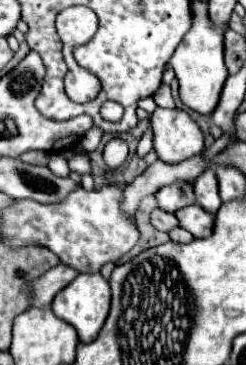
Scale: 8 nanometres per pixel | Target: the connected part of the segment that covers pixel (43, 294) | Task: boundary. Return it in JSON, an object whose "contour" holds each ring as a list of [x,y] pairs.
{"contour":[[[58,263],[56,267],[52,267],[48,273],[44,273],[40,279],[34,281],[34,285],[32,285],[32,305],[34,307],[50,307],[54,295],[58,291],[62,291],[70,281],[74,281],[76,275],[78,275],[78,271],[72,269],[70,265]]]}

